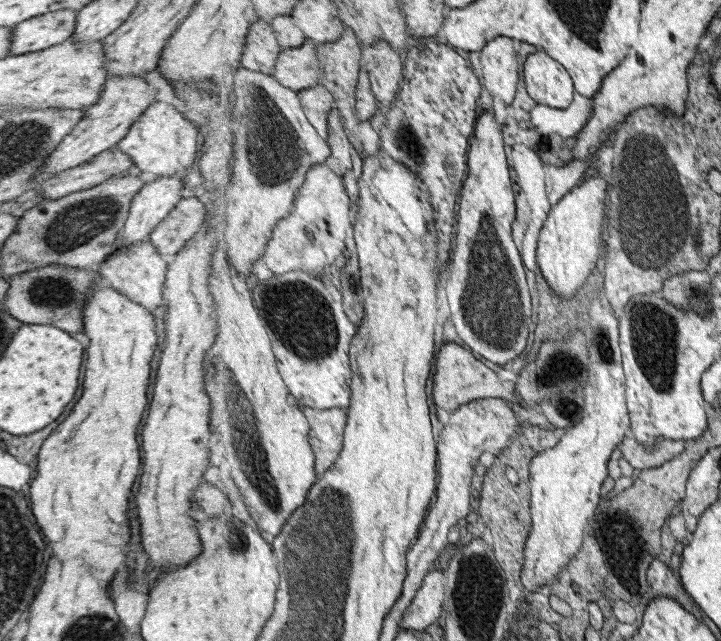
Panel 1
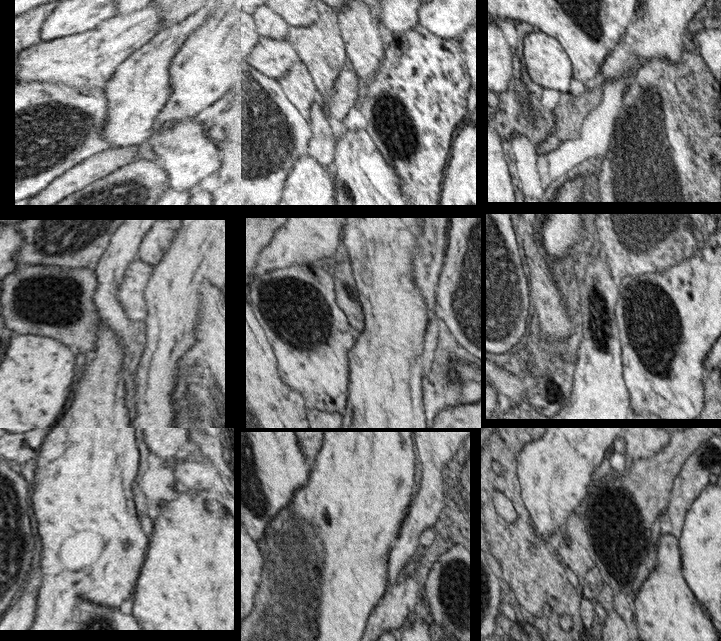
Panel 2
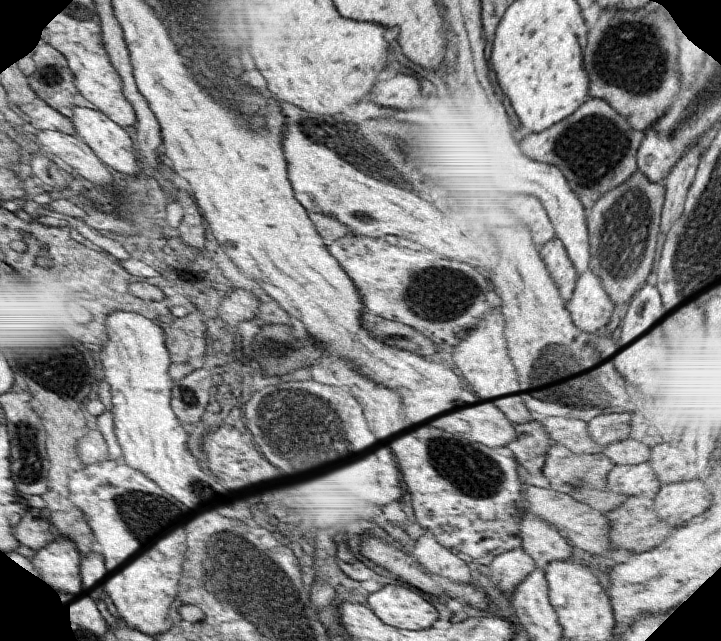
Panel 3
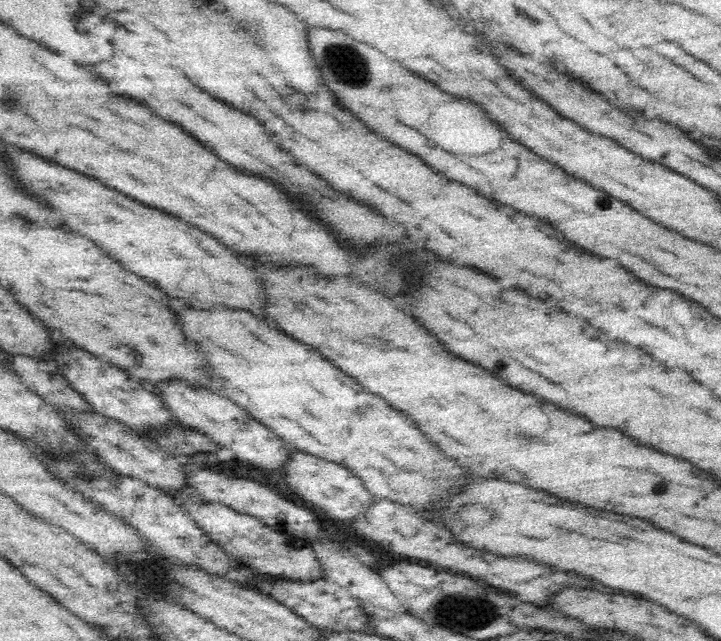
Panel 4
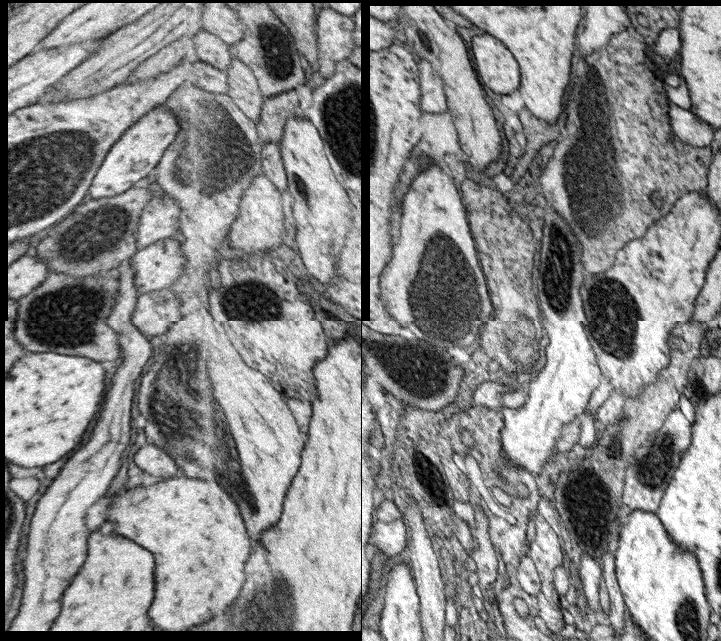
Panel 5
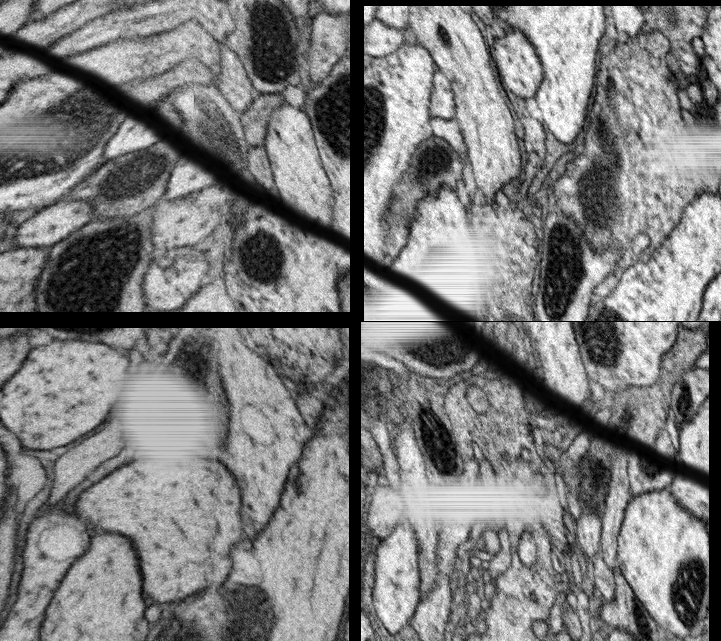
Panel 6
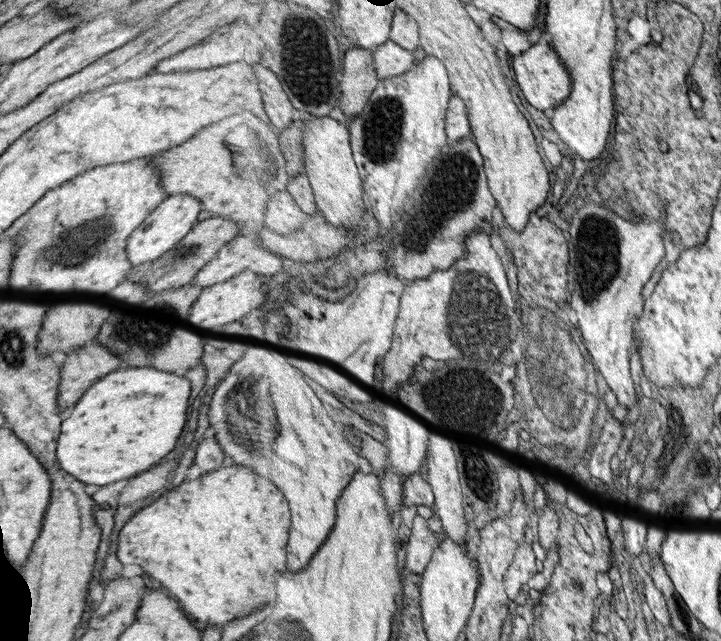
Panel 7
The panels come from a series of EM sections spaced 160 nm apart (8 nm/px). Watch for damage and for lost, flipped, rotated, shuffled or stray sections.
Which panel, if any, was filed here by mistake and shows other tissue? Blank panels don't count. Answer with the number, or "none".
4

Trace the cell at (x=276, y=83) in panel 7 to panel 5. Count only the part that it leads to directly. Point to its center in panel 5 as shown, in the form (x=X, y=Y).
(x=245, y=90)

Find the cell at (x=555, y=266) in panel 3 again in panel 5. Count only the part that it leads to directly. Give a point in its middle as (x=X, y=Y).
(x=156, y=268)

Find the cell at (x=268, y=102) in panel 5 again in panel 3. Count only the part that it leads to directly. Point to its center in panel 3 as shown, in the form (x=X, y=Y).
(x=527, y=451)

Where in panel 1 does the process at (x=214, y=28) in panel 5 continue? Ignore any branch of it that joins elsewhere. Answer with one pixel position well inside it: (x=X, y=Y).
(x=317, y=14)

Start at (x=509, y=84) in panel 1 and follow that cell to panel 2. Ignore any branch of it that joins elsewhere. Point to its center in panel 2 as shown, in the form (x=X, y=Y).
(x=495, y=57)

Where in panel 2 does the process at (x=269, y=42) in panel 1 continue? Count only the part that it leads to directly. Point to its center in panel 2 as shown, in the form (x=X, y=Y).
(x=243, y=33)

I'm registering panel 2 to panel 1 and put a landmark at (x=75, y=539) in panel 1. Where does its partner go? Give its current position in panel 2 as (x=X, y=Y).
(x=68, y=528)

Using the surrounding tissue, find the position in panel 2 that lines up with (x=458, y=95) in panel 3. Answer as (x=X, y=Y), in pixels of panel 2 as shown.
(x=118, y=427)

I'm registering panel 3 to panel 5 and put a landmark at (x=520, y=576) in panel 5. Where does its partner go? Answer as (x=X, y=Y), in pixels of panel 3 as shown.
(x=65, y=258)

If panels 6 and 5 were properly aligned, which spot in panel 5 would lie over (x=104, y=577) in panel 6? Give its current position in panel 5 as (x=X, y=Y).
(x=106, y=592)

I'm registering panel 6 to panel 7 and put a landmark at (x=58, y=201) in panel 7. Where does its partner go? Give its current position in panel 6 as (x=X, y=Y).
(x=34, y=108)

